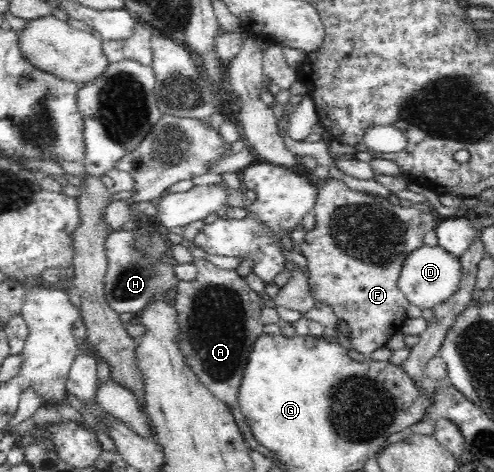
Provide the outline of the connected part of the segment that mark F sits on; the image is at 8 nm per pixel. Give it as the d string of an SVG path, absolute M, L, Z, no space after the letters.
M329 178L318 190L314 201L314 229L306 233L301 242L301 254L306 257L307 276L311 295L332 307L338 320L350 328L349 340L352 353L360 358L370 356L379 347L400 331L406 321L408 299L400 291L398 282L403 261L407 254L423 247L423 238L436 230L436 213L423 213L418 209L394 205L382 196L358 192L337 179Z

